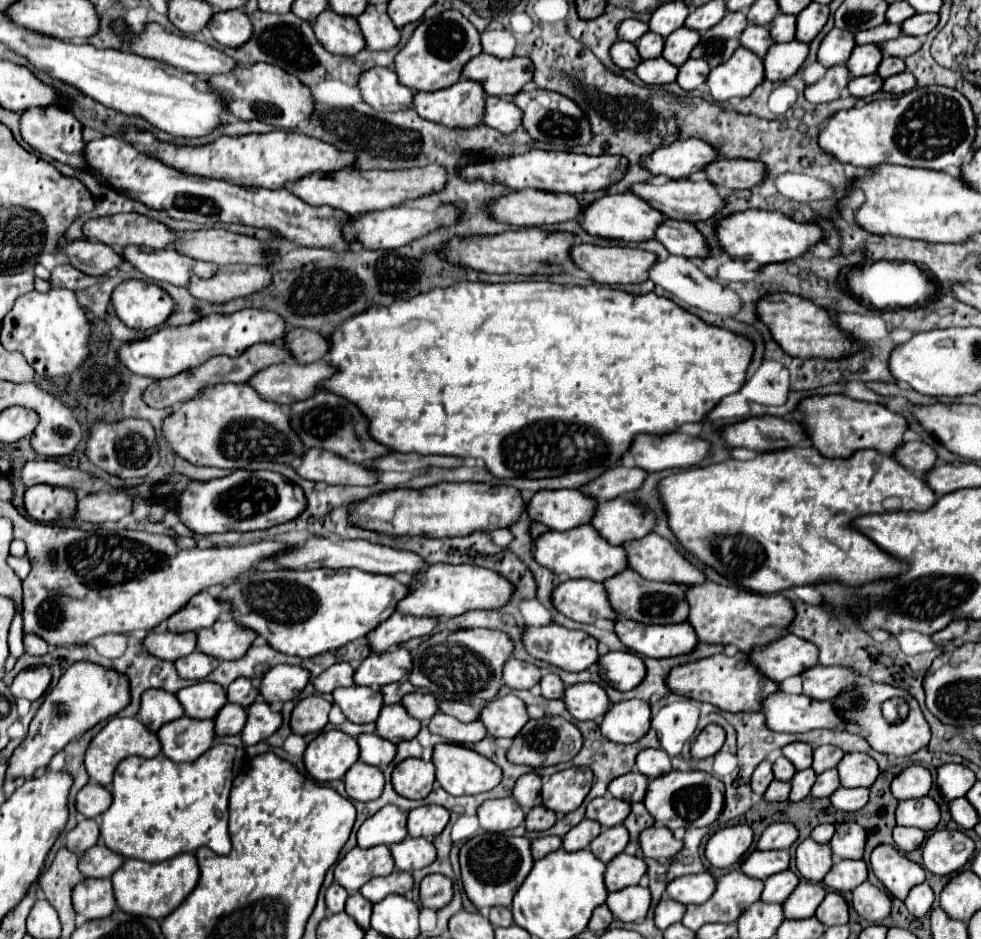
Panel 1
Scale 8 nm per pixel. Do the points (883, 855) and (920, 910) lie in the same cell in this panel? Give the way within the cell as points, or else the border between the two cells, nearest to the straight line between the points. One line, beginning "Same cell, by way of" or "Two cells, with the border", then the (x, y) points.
Two cells, with the border (904, 901), (913, 886), (926, 882)

